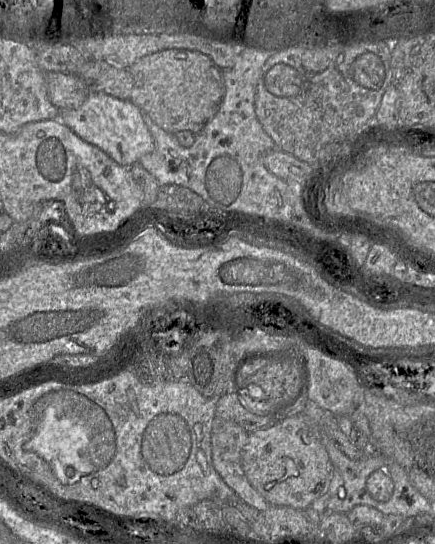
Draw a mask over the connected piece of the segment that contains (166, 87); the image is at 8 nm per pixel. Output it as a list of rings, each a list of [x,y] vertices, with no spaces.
[[[166,49],[143,56],[130,68],[133,88],[130,101],[145,111],[163,130],[199,133],[218,111],[224,97],[222,70],[205,54]]]

